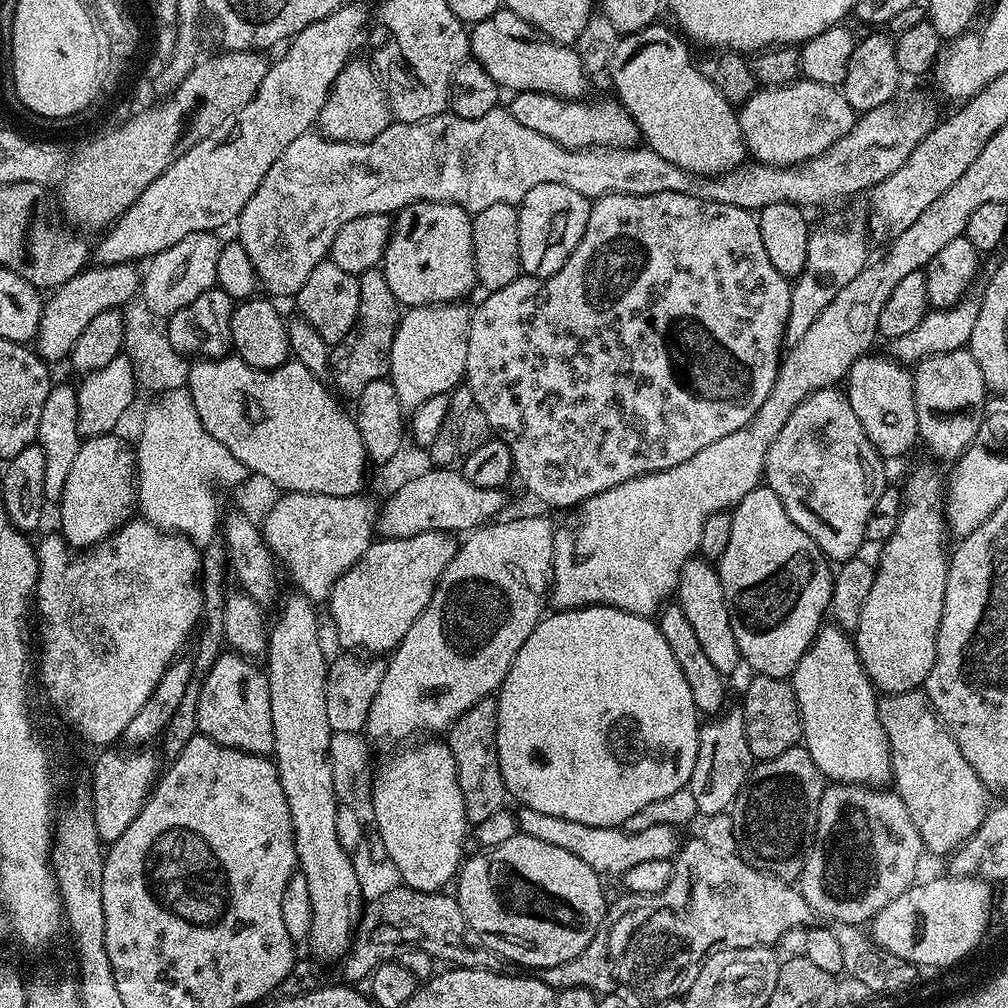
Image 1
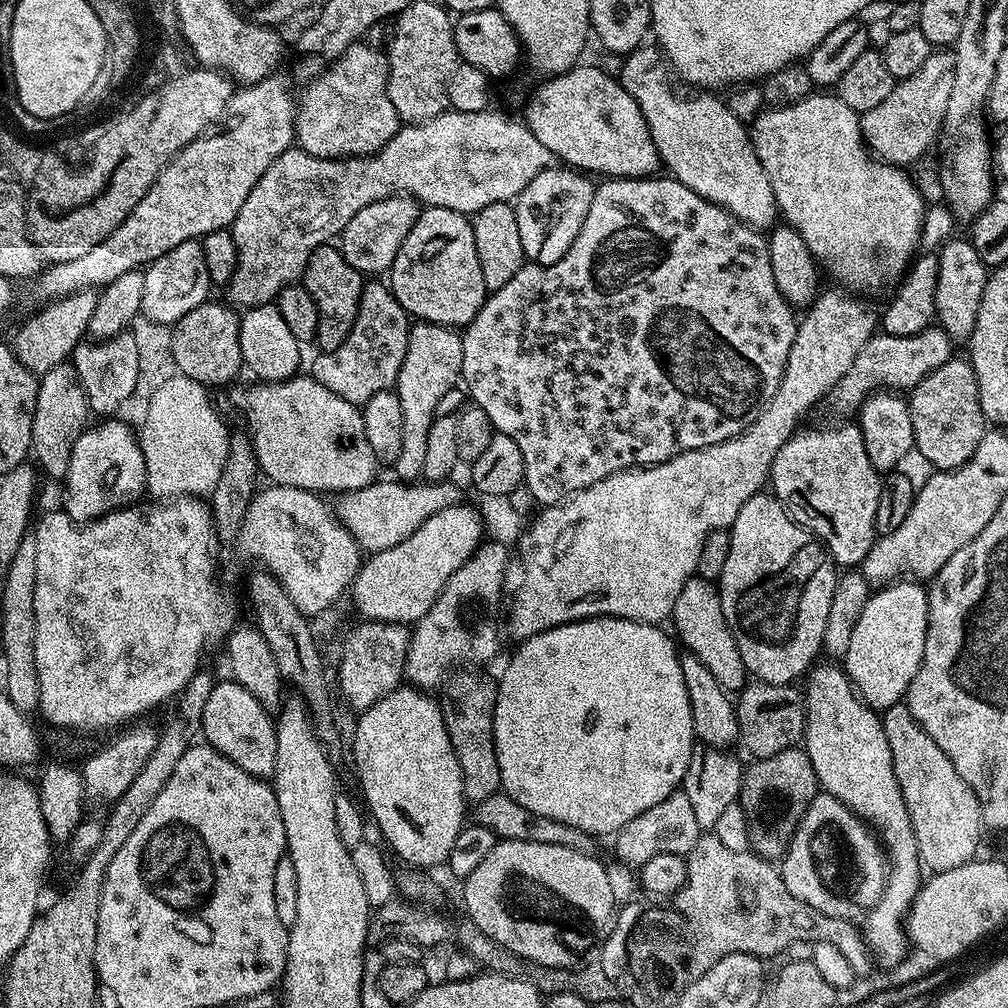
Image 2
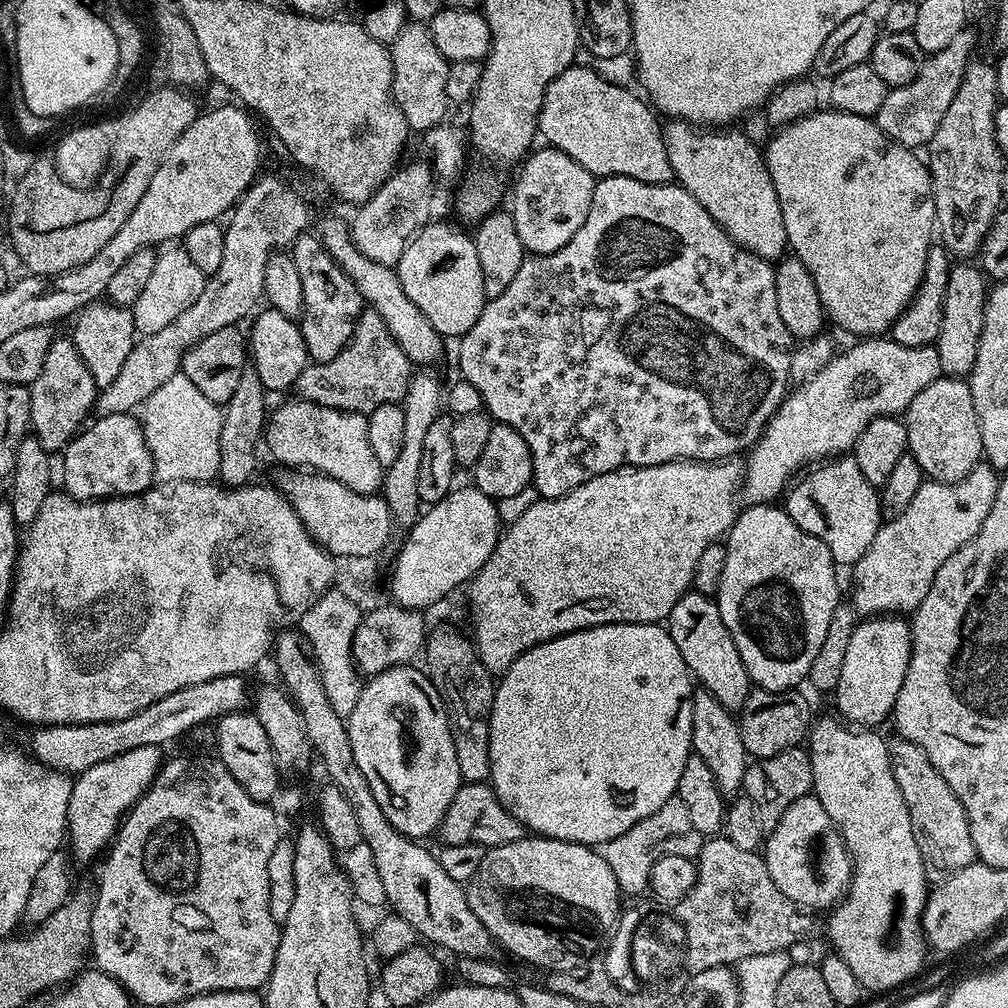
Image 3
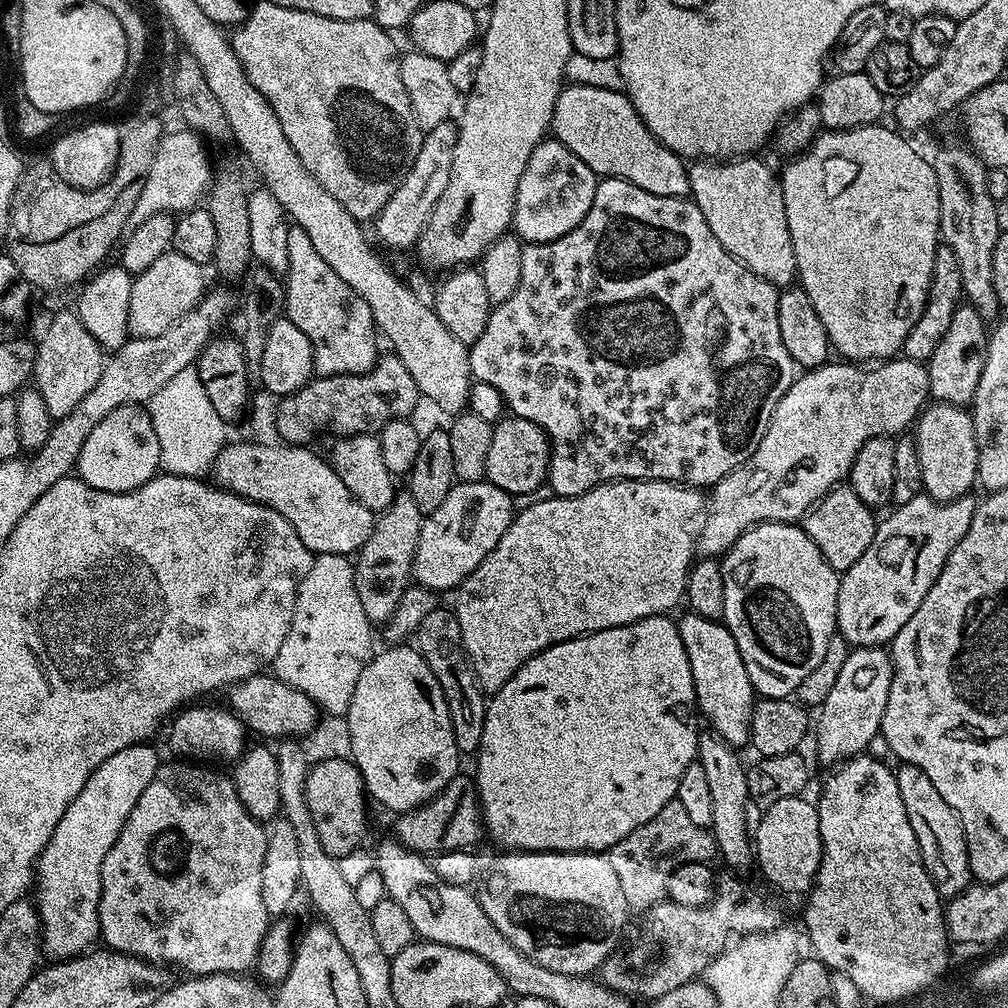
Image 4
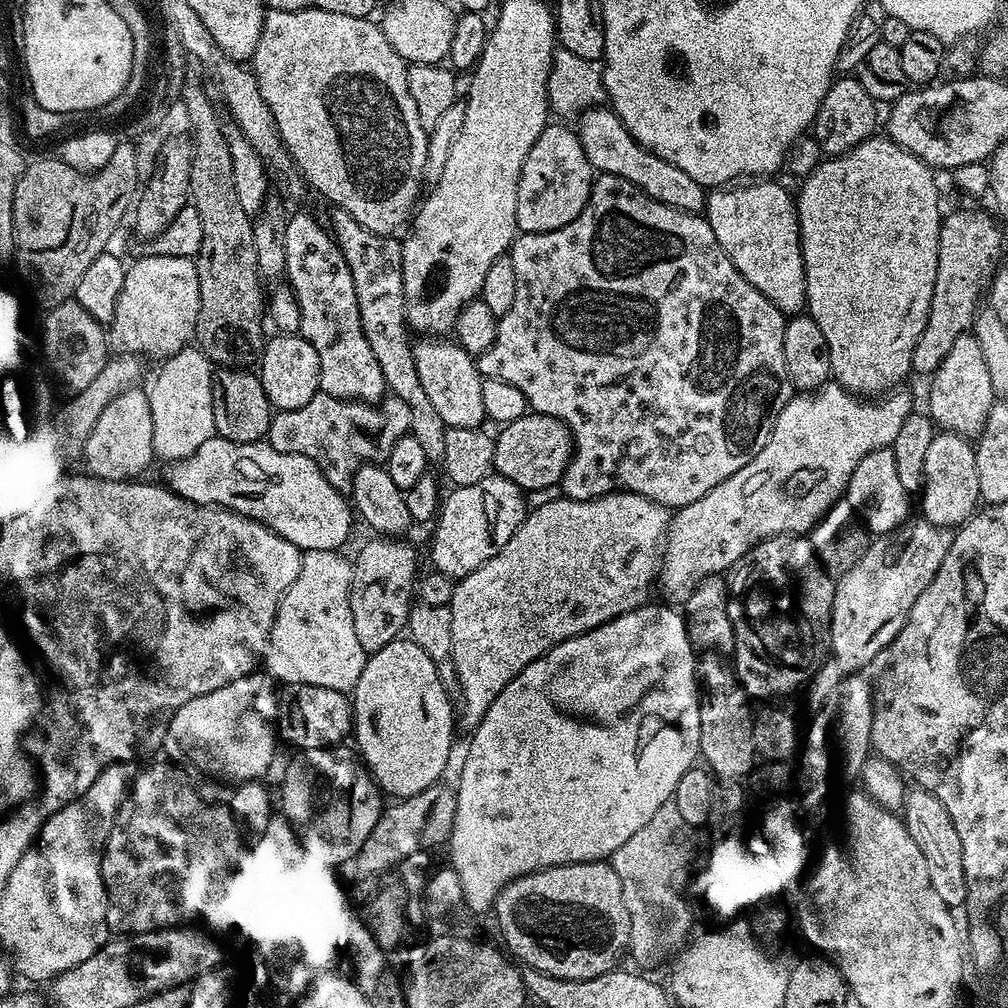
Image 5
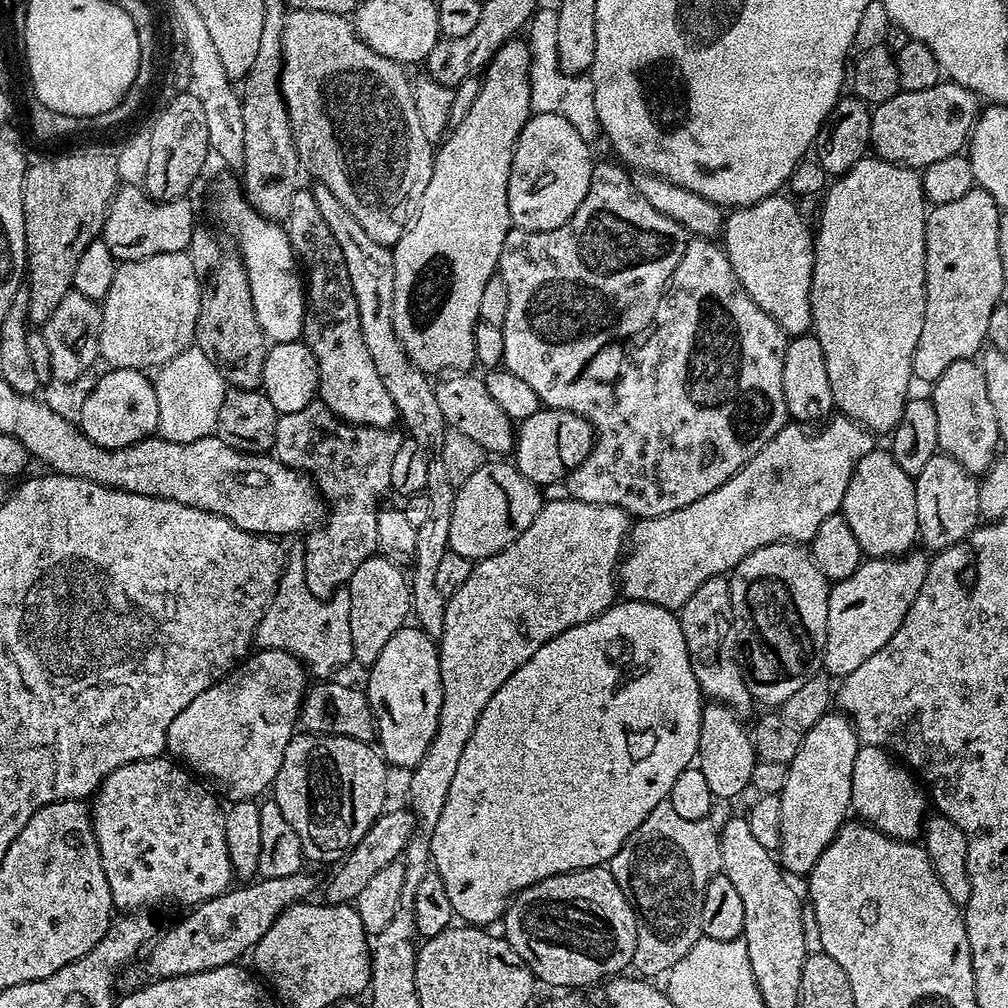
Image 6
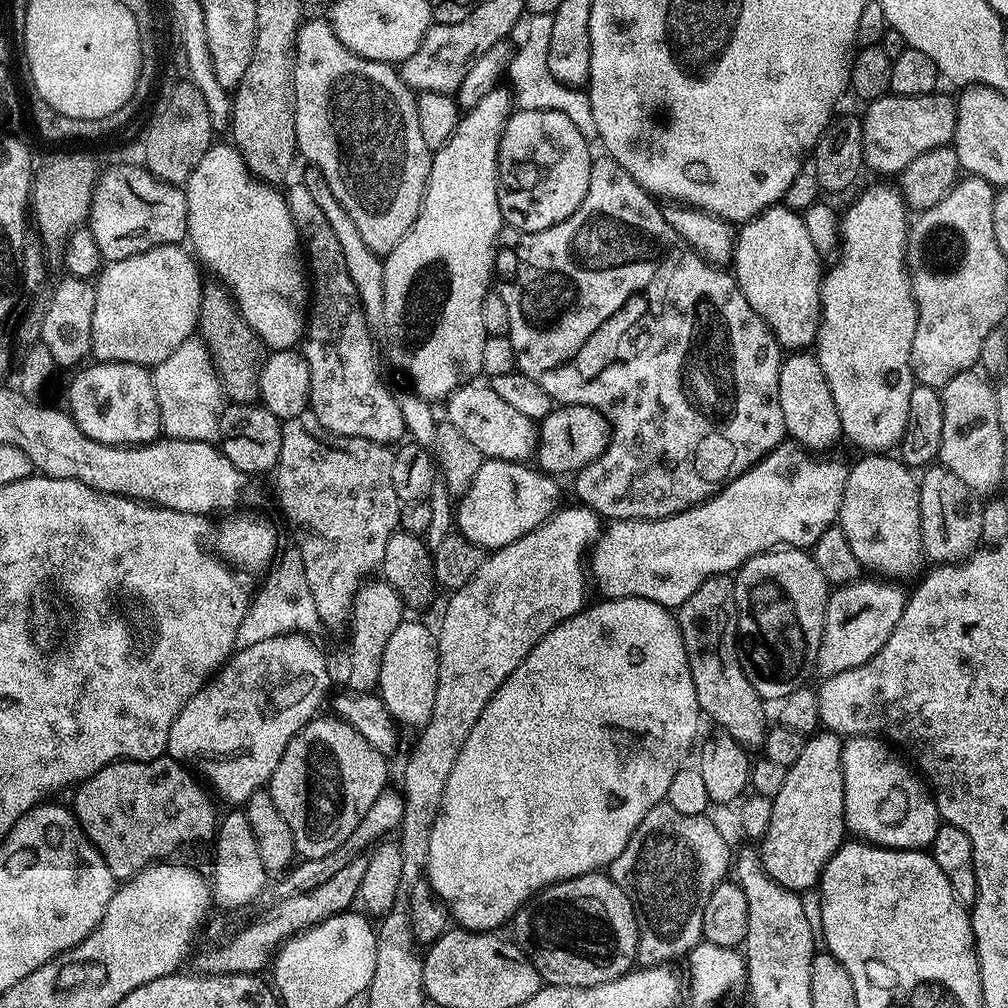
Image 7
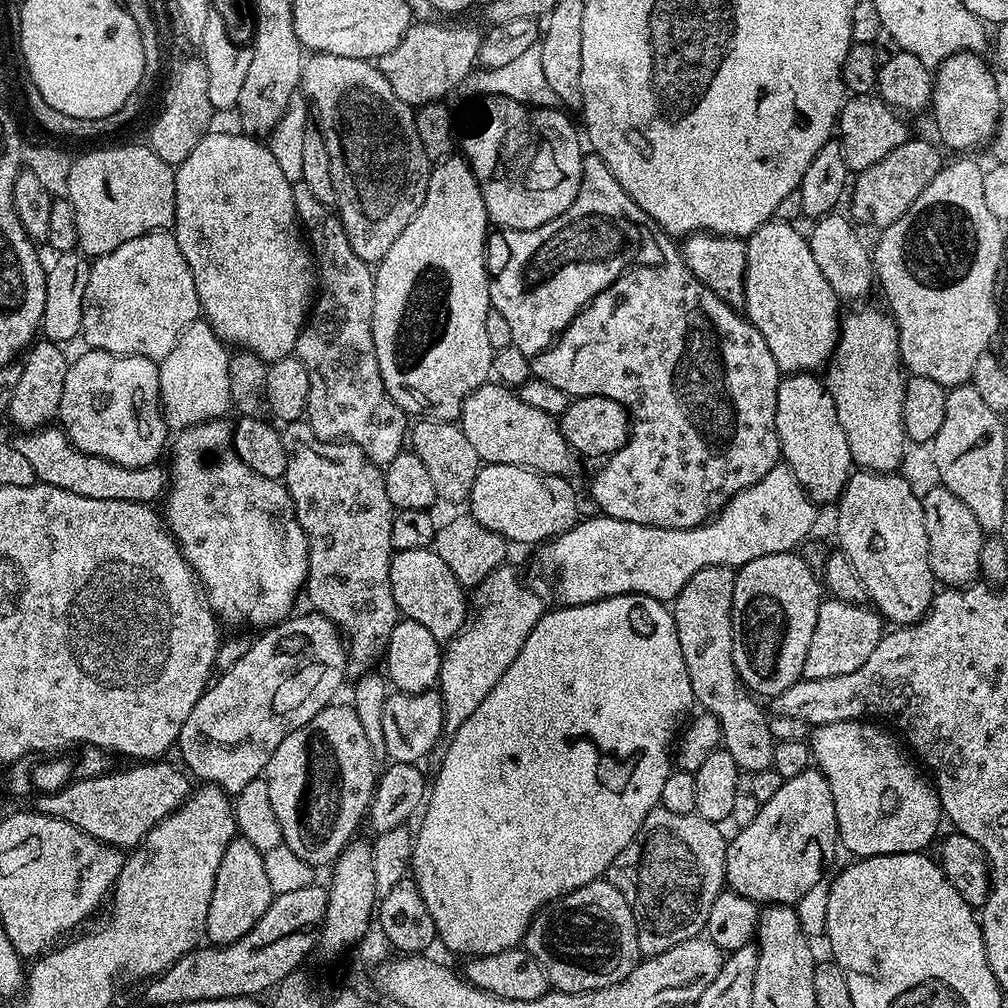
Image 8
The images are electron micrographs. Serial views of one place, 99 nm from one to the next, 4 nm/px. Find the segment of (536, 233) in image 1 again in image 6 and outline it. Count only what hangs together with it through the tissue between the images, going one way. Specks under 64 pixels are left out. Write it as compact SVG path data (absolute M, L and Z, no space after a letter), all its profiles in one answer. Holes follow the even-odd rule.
M541 112L529 116L512 151L508 205L513 225L528 232L545 232L565 224L590 190L592 151L566 118Z

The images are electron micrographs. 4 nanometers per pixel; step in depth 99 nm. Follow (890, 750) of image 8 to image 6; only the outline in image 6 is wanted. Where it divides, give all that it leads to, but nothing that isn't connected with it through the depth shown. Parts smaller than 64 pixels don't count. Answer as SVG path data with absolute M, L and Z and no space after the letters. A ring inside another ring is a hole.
M861 745L851 774L851 809L861 821L871 824L885 836L910 842L923 831L928 800L913 775L903 765L894 768L890 759L891 755L883 748Z

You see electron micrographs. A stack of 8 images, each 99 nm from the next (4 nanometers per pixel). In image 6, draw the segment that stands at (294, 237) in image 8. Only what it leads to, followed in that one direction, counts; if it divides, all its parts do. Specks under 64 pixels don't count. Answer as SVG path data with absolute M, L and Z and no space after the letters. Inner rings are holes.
M228 180L217 186L216 200L220 203L220 216L224 219L229 234L233 236L231 239L234 247L244 264L246 278L250 282L254 314L265 336L272 344L301 339L304 334L306 284L287 232L277 221L267 220L262 214L255 212L243 191L239 187L232 188Z

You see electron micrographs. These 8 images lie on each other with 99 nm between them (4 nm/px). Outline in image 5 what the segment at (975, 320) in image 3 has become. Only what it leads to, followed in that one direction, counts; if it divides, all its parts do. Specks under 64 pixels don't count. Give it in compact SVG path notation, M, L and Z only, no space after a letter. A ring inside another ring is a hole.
M965 334L950 346L946 358L934 370L930 377L932 385L928 388L927 415L931 416L937 429L953 432L965 438L975 438L986 426L986 418L998 397L990 382L990 369L982 355L982 346L978 346L975 336Z

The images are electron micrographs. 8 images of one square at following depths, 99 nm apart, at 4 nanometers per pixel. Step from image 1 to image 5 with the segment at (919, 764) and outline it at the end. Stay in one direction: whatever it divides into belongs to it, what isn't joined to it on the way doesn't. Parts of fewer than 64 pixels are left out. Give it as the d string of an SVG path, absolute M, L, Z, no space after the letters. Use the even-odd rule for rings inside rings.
M912 786L907 789L902 807L902 819L910 830L910 838L918 842L918 850L922 850L922 858L926 858L926 870L930 870L930 884L946 906L953 910L963 909L968 902L966 894L966 866L962 866L962 838L958 838L958 830L954 830L954 822L950 819L950 810L934 798L926 789Z

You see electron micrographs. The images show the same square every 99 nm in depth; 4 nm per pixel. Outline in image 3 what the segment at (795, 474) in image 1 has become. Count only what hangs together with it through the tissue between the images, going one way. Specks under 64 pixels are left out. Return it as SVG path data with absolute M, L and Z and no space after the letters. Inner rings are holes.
M848 454L829 459L813 468L816 469L813 472L805 471L787 489L788 517L799 528L806 530L806 534L814 534L814 538L826 542L826 550L830 550L837 565L855 566L862 554L870 550L870 542L874 542L874 534L878 534L882 523L877 485L872 484L866 474L862 474L858 462Z

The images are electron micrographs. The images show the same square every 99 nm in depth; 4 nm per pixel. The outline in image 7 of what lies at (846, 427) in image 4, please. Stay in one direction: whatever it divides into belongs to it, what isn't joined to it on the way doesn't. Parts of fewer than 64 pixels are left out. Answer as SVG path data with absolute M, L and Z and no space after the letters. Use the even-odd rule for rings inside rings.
M785 442L703 504L696 504L661 520L617 520L609 523L590 548L590 576L596 579L596 588L601 592L599 595L605 600L633 596L661 604L669 610L679 610L682 602L686 602L686 598L690 598L690 594L694 594L706 578L735 573L751 556L781 546L811 549L818 538L822 538L824 531L837 523L848 477L847 463L824 459L828 458L810 458L805 449Z

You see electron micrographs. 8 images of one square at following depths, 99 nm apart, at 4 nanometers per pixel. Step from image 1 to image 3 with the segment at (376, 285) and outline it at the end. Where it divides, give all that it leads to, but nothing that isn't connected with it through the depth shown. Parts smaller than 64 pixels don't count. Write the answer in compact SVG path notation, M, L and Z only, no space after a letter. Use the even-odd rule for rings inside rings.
M365 307L360 313L348 345L334 358L330 358L330 362L308 363L302 374L298 374L294 392L299 399L309 400L318 406L367 414L383 404L400 404L413 375L412 361L406 358L402 346L394 342L394 334L386 330L382 314L378 314L373 308Z

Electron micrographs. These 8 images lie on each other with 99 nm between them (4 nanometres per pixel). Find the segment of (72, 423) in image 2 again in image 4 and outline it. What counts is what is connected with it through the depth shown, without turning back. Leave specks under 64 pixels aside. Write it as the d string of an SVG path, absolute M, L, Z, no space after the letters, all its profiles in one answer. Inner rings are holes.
M75 311L60 312L45 326L36 344L31 383L53 421L70 414L70 410L74 410L74 406L78 406L78 402L94 390L98 378L102 378L105 363L104 349L94 342L94 338L90 338L90 332L82 326Z

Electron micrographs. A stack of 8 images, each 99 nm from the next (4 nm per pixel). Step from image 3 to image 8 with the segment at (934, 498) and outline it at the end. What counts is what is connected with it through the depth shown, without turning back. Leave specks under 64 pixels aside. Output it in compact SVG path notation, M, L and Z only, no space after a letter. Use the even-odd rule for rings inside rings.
M828 598L818 610L818 622L814 622L814 638L810 638L810 650L806 650L806 666L803 679L838 678L838 674L850 674L874 654L881 636L886 631L885 621L875 607L864 604L847 604Z

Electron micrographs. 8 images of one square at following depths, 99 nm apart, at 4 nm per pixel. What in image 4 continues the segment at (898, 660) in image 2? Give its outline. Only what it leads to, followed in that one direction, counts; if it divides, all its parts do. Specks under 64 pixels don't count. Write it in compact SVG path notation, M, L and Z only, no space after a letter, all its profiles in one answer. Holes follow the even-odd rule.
M883 647L852 648L846 663L834 681L834 690L826 694L826 702L819 705L820 721L815 721L816 756L828 766L836 766L859 756L872 739L880 736L886 702L890 698L892 657Z

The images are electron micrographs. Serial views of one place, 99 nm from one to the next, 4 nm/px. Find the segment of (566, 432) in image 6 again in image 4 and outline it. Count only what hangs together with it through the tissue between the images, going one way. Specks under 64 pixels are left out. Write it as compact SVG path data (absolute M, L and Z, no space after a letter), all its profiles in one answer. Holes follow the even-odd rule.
M508 414L495 421L490 438L490 454L486 454L485 477L489 484L513 498L545 487L552 445L548 436L534 422Z

